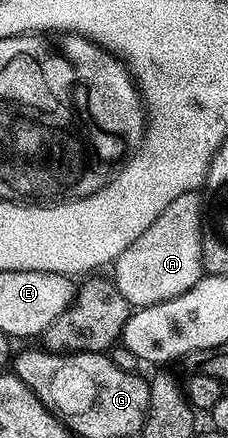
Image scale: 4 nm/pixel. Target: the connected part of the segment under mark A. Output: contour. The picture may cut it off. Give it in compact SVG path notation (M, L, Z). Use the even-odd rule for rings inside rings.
M195 191L176 195L176 199L167 201L164 211L160 211L160 215L148 227L148 231L144 231L144 235L140 235L140 239L136 239L136 243L129 245L120 254L118 260L113 262L112 279L118 285L120 295L124 295L124 299L128 299L131 307L155 305L164 303L168 299L176 299L176 295L184 295L184 291L191 289L204 275L202 267L202 219L204 216L202 195L201 192Z

